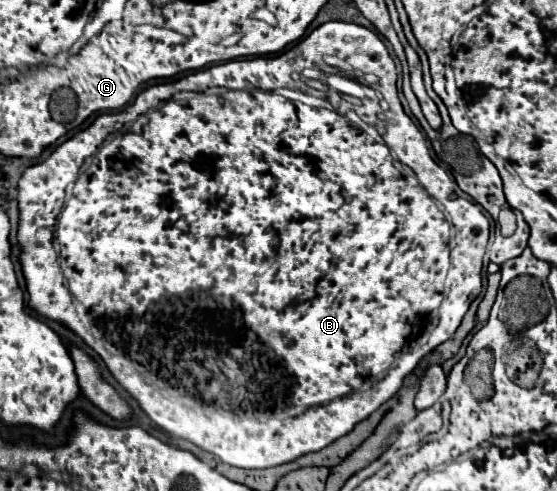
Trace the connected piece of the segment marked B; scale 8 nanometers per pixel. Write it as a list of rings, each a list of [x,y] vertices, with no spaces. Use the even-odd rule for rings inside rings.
[[[325,22],[319,28],[315,28],[307,38],[297,42],[291,50],[287,50],[287,52],[283,52],[283,54],[279,54],[275,58],[251,58],[251,60],[233,60],[233,62],[225,62],[225,64],[215,64],[211,68],[187,74],[187,76],[183,76],[183,78],[179,78],[175,82],[147,88],[125,110],[99,116],[89,128],[77,132],[73,138],[63,142],[47,160],[43,160],[43,162],[39,162],[35,166],[29,166],[23,172],[21,180],[19,180],[19,234],[17,234],[17,238],[19,238],[19,244],[23,246],[21,264],[23,264],[23,274],[25,274],[25,280],[27,280],[29,308],[37,310],[39,314],[43,314],[43,316],[47,316],[51,320],[57,320],[57,322],[65,324],[75,334],[79,334],[83,338],[83,342],[89,348],[93,348],[103,358],[103,362],[107,364],[111,374],[117,378],[117,382],[139,402],[139,406],[147,412],[147,416],[157,426],[161,426],[169,434],[175,434],[175,436],[179,436],[183,440],[189,440],[189,442],[197,444],[199,448],[219,456],[223,462],[227,462],[231,466],[237,466],[237,468],[271,468],[271,466],[279,466],[279,464],[291,462],[293,458],[299,458],[303,454],[317,452],[317,450],[329,446],[331,442],[335,442],[337,438],[349,434],[355,424],[359,424],[361,420],[369,418],[383,402],[387,402],[401,388],[403,378],[417,367],[417,362],[425,354],[431,352],[429,350],[431,346],[433,348],[439,346],[441,342],[445,342],[457,330],[457,326],[461,324],[461,318],[465,316],[469,304],[483,290],[479,274],[481,274],[481,260],[483,260],[483,254],[485,254],[491,230],[490,221],[488,218],[485,218],[481,207],[475,204],[475,202],[467,200],[467,198],[457,196],[455,180],[431,158],[425,136],[419,132],[419,128],[413,124],[413,120],[403,112],[403,106],[401,106],[401,102],[397,98],[395,82],[397,82],[395,62],[391,60],[385,44],[379,40],[379,36],[375,32],[367,30],[365,26],[353,24],[353,22]],[[345,62],[349,62],[349,66],[353,70],[359,70],[359,72],[363,72],[363,76],[367,76],[367,80],[363,80],[365,84],[349,78],[343,72],[345,70]],[[293,72],[297,72],[295,74],[297,84],[303,82],[305,86],[317,90],[319,94],[293,90],[293,86],[295,86]]]

